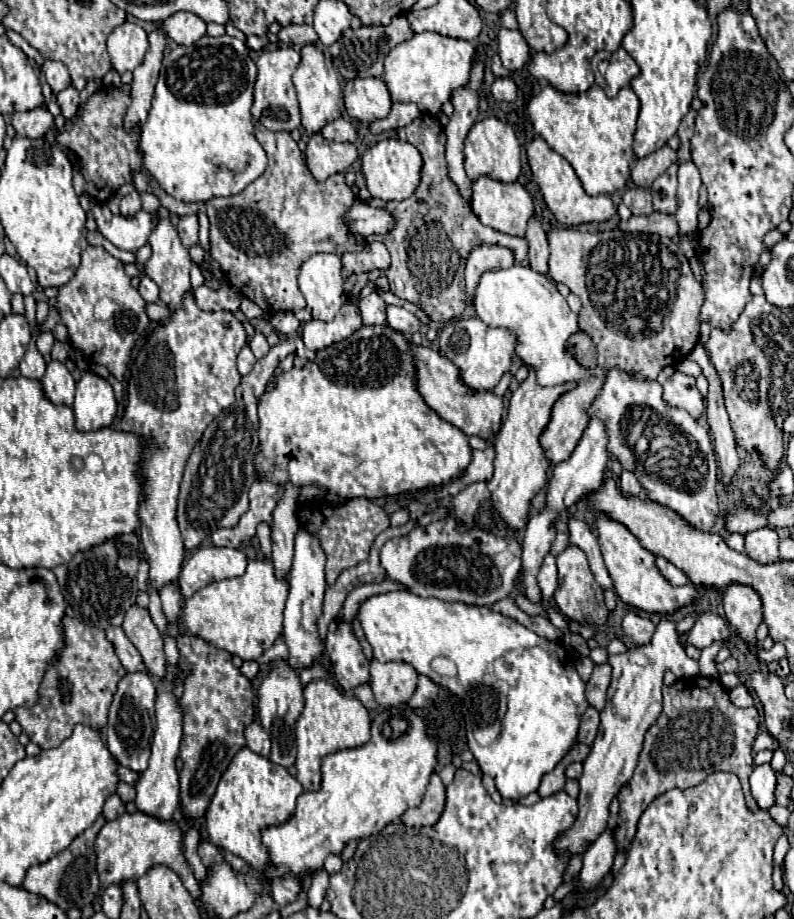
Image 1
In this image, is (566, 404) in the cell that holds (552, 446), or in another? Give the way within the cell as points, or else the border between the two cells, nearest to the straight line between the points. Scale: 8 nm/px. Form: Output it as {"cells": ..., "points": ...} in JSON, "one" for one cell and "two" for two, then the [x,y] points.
{"cells":"one","points":[[554,437]]}

